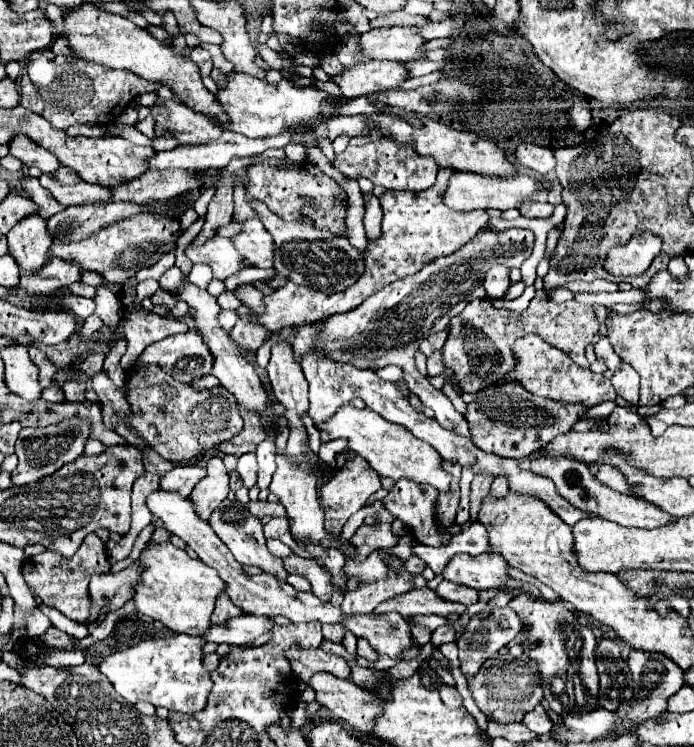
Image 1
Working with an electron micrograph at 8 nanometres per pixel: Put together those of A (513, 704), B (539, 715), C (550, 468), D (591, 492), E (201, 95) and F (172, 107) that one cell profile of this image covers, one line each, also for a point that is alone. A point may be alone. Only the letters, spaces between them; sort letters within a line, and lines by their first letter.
A
B
C D
E
F

